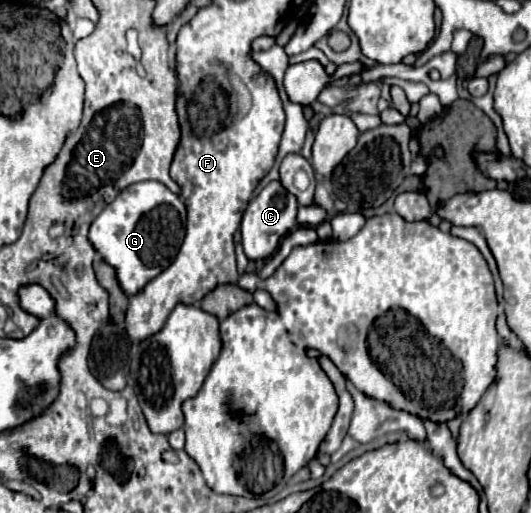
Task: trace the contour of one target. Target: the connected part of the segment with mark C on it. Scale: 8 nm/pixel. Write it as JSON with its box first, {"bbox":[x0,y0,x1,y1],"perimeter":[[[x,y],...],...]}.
{"bbox":[241,180,297,260],"perimeter":[[[279,180],[269,182],[247,206],[243,220],[241,220],[241,238],[243,238],[243,248],[249,260],[265,260],[269,258],[277,248],[285,232],[293,230],[297,226],[297,198],[289,194]]]}

